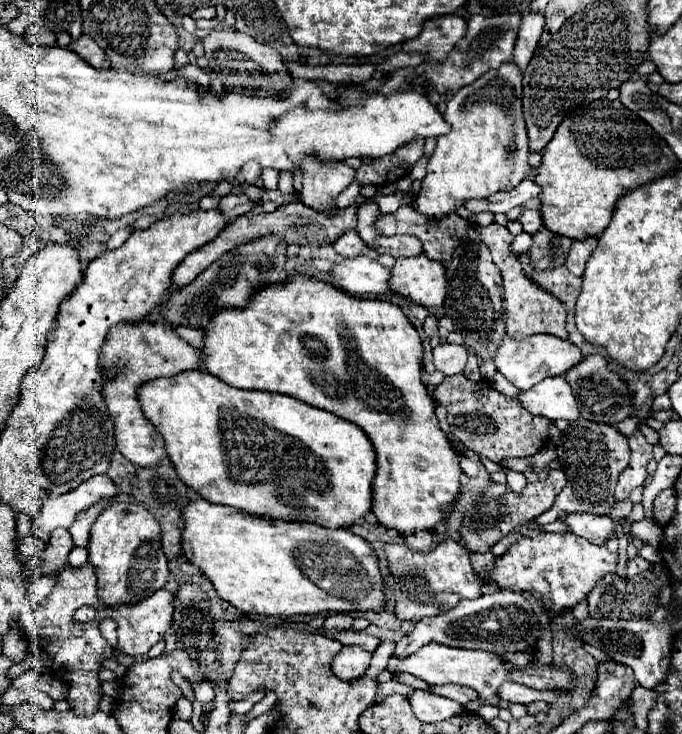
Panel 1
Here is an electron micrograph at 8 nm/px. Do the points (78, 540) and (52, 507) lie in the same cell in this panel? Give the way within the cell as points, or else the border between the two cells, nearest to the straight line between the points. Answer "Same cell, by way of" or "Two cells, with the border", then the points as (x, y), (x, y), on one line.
Two cells, with the border (68, 529), (82, 513), (89, 511), (93, 506), (98, 505), (99, 502), (107, 501)

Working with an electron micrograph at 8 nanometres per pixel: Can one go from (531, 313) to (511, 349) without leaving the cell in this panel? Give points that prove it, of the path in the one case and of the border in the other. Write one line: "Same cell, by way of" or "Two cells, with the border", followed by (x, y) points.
Two cells, with the border (506, 335), (509, 335), (512, 339), (523, 339), (533, 334), (543, 333), (552, 334), (565, 340), (569, 339)

